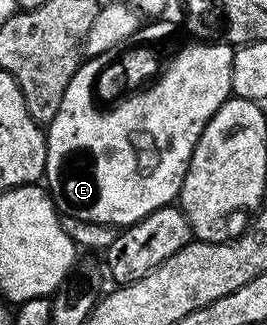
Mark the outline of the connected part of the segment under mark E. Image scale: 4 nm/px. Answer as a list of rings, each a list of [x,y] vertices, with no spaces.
[[[206,41],[197,51],[185,51],[173,65],[173,71],[165,75],[161,87],[149,89],[149,95],[141,95],[141,99],[133,99],[133,103],[125,103],[121,111],[112,111],[109,115],[97,115],[97,111],[93,111],[88,91],[98,71],[97,63],[103,62],[105,55],[94,55],[82,62],[75,77],[71,77],[71,85],[67,85],[67,93],[63,93],[59,113],[55,113],[45,131],[47,161],[43,183],[61,215],[124,229],[147,217],[147,213],[170,206],[180,196],[191,153],[207,121],[211,121],[233,90],[234,48],[228,42],[220,42]]]

